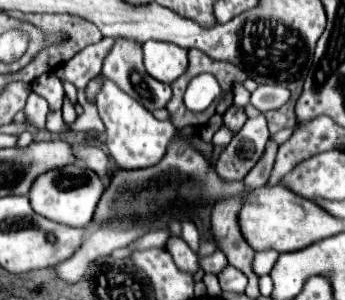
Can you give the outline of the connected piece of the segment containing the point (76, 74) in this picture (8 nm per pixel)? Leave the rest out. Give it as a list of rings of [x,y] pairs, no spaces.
[[[104,37],[96,45],[88,45],[80,53],[76,53],[70,61],[60,65],[54,73],[62,79],[72,83],[76,89],[86,89],[86,83],[94,79],[102,69],[102,59],[108,53],[108,49],[114,45],[114,39]]]

